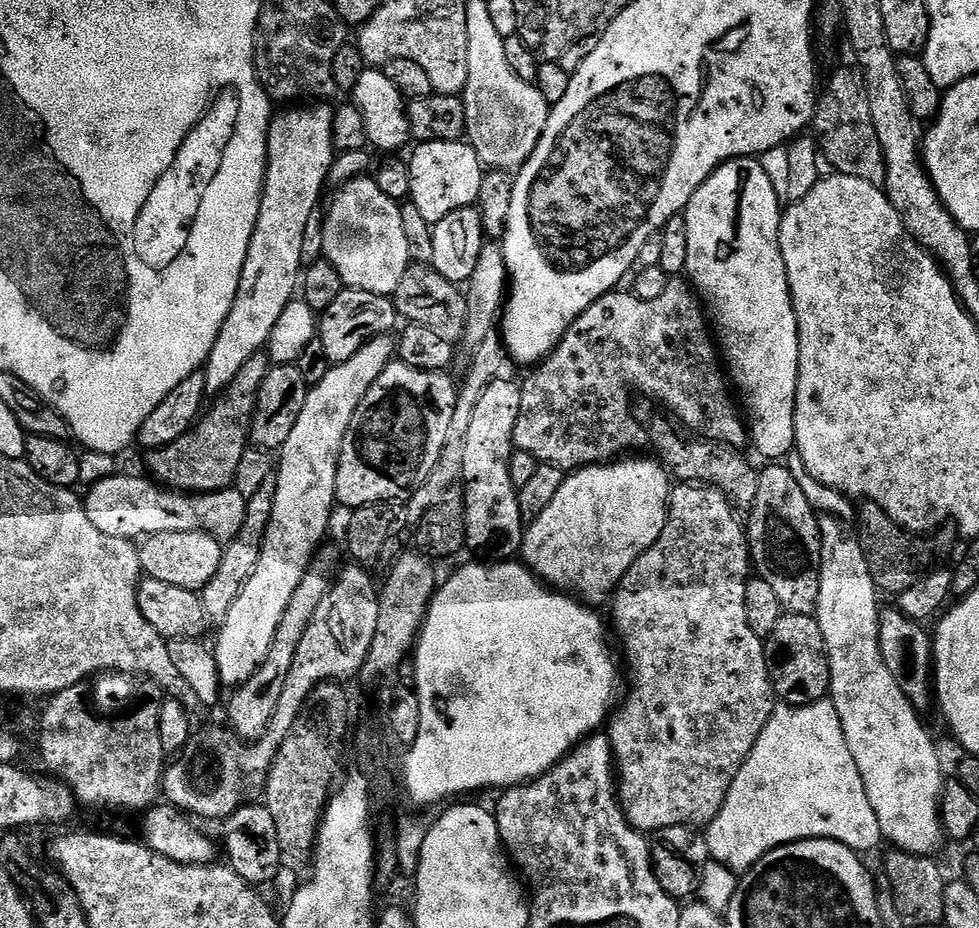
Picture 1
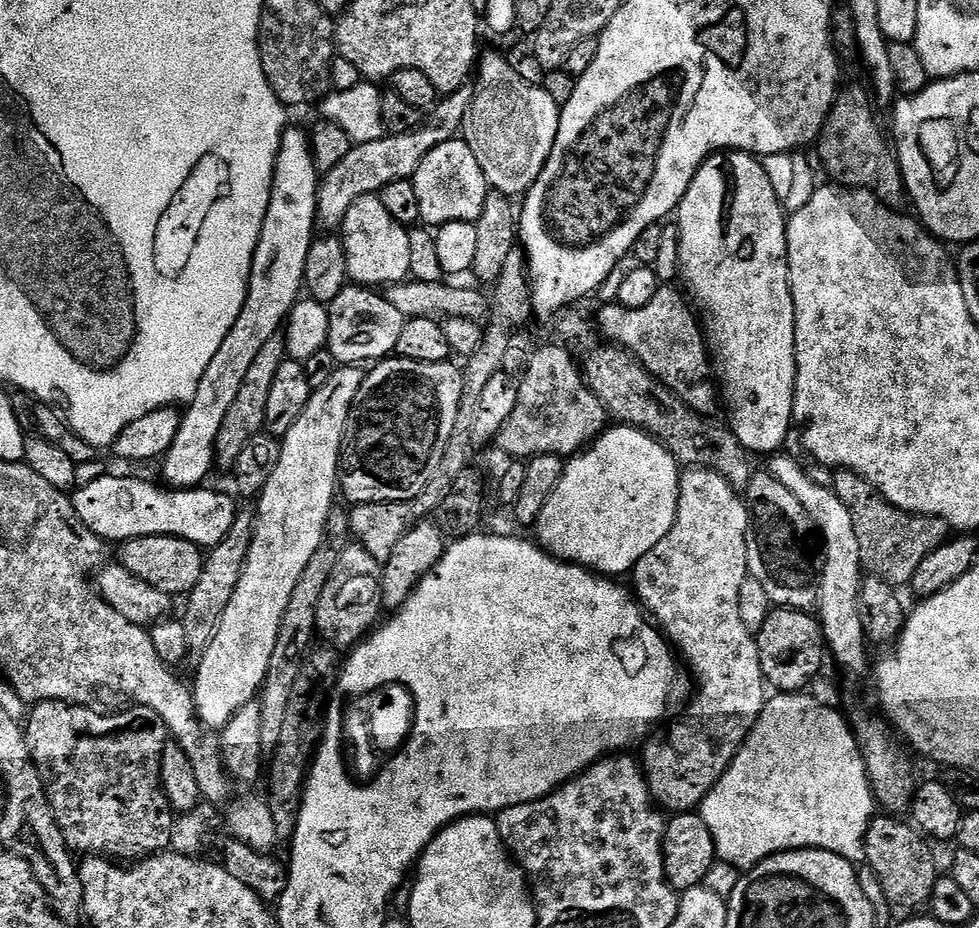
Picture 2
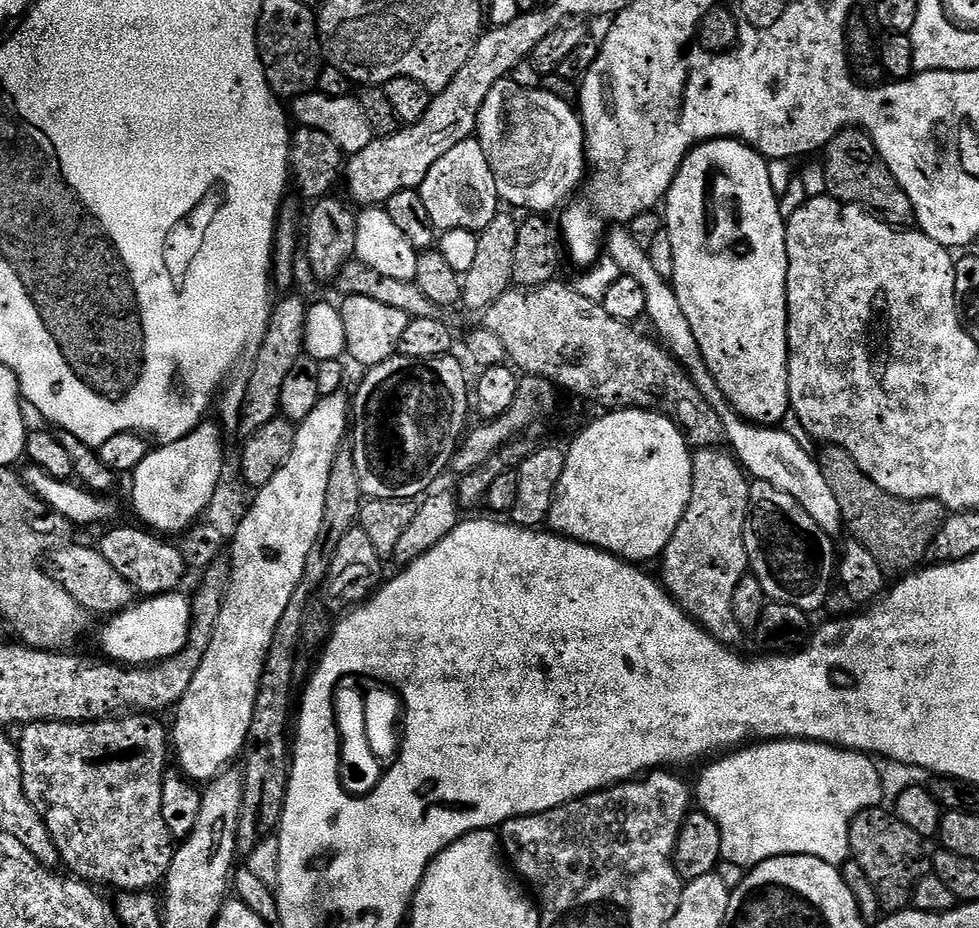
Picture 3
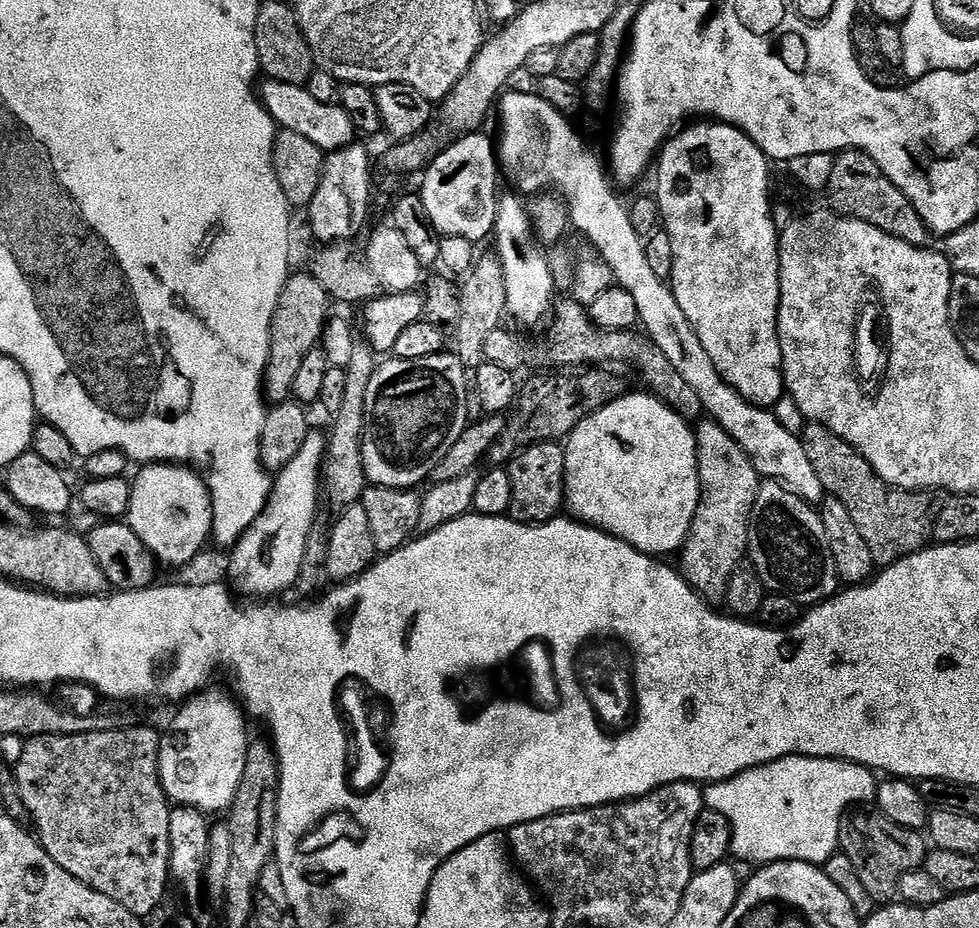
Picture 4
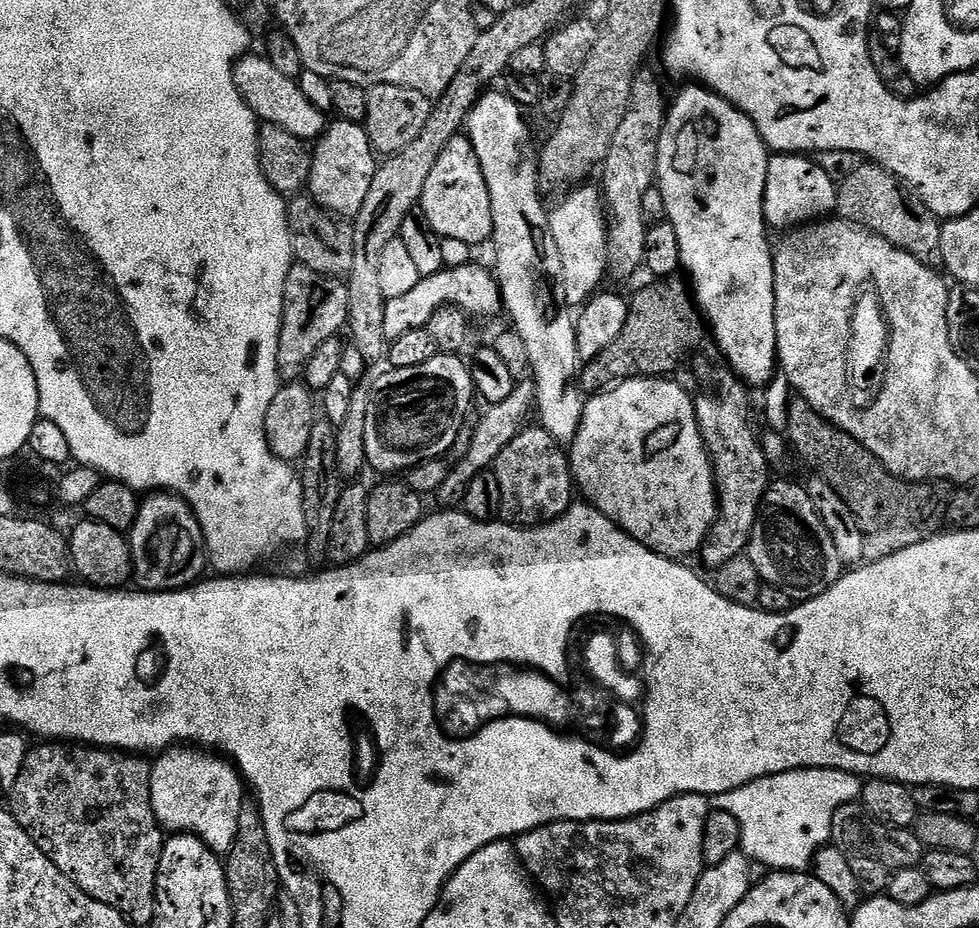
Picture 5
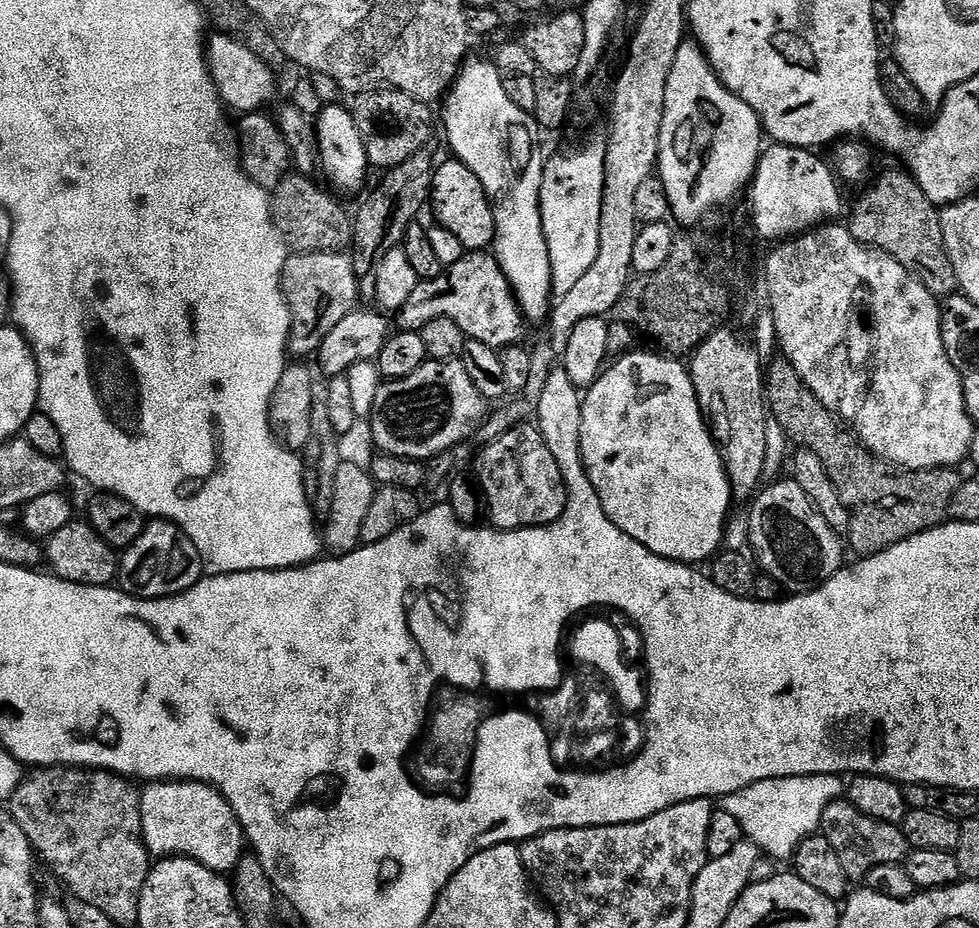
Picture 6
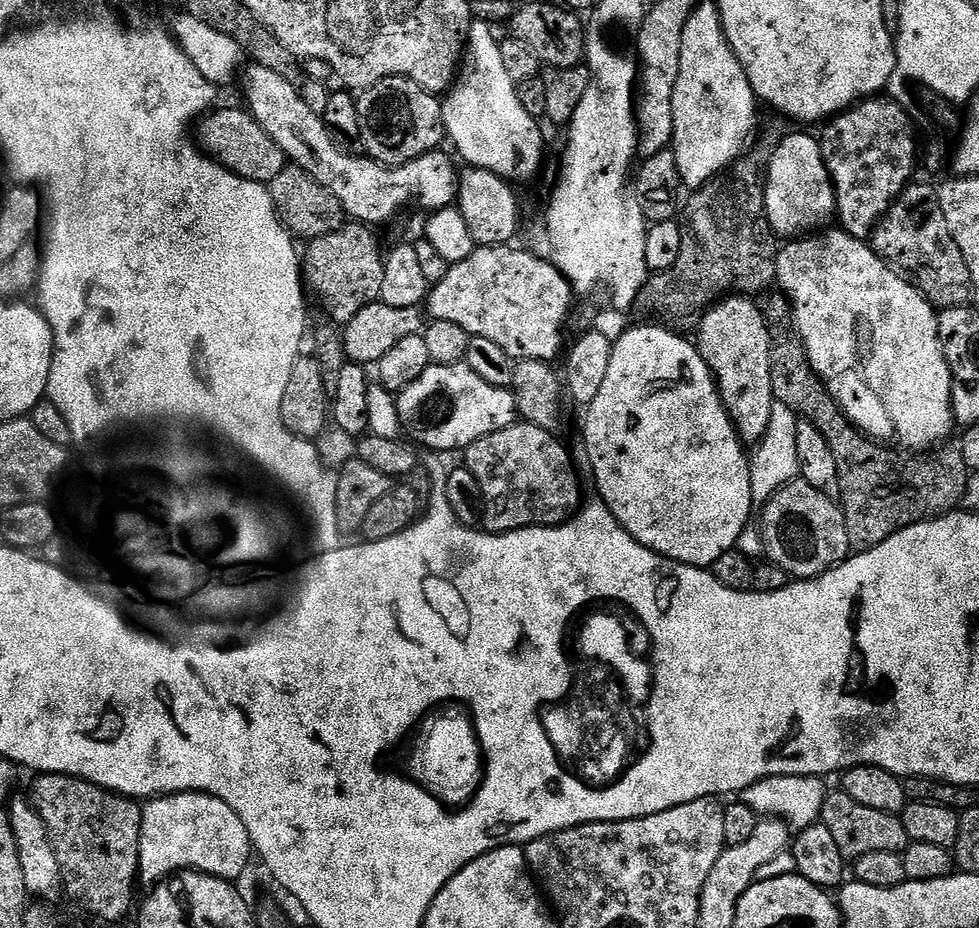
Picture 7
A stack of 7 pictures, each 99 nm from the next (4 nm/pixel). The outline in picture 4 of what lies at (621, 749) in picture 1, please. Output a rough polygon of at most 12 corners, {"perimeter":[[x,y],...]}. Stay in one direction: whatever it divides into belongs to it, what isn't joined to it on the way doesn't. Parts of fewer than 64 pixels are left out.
{"perimeter":[[711,418],[695,425],[700,501],[679,571],[709,602],[748,555],[762,485]]}

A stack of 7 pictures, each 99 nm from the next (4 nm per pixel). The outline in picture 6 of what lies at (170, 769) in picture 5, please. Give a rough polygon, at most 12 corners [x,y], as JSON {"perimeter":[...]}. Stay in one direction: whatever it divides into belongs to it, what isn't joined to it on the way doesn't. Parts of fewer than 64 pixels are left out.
{"perimeter":[[198,780],[140,794],[144,845],[221,874],[246,837],[230,802]]}

